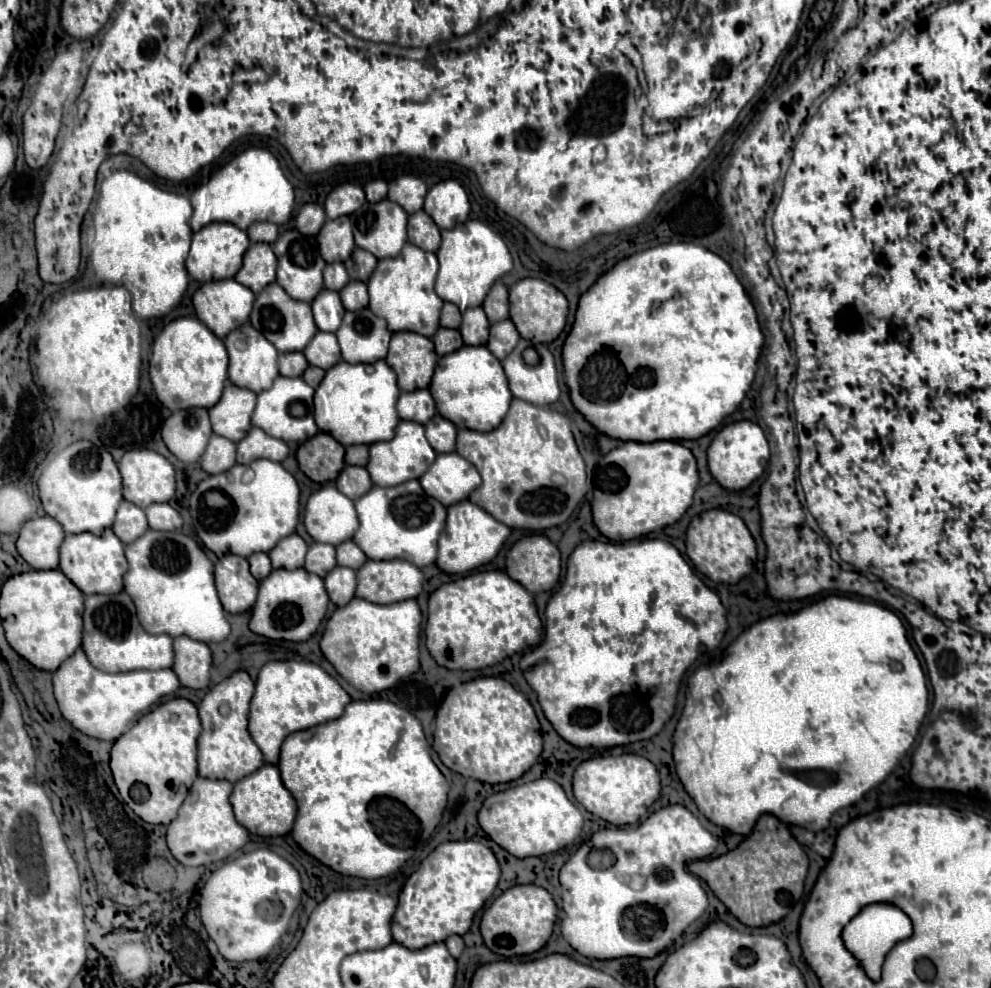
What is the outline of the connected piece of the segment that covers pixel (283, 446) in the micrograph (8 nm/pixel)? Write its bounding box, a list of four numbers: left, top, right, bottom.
[238,428,288,464]

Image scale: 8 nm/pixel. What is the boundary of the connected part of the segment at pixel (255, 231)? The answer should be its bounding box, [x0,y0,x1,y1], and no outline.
[246,222,278,244]

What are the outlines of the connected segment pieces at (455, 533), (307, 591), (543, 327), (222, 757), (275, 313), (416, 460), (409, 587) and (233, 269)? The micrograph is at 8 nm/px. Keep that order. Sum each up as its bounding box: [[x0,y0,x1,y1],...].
[[436,500,510,574],[250,568,328,642],[510,278,568,344],[198,670,264,782],[250,282,318,352],[368,422,436,486],[358,560,422,604],[186,222,250,282]]

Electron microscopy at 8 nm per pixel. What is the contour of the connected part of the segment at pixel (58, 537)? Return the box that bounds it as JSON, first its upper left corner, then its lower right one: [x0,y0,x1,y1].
[16,516,64,570]

